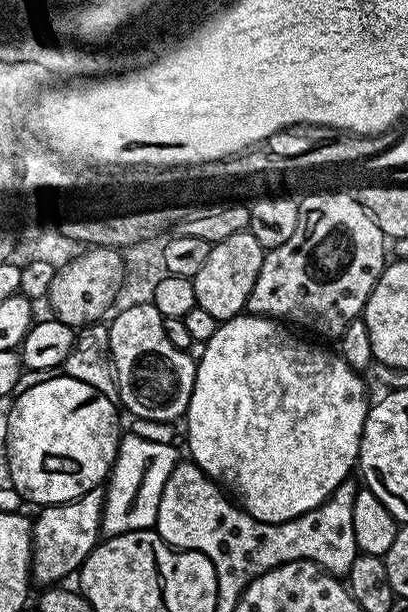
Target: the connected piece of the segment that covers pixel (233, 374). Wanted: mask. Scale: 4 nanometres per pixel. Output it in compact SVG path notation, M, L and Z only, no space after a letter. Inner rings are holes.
M244 313L234 315L231 319L222 320L217 333L213 333L213 337L209 337L209 341L202 344L203 356L198 356L197 359L195 384L185 416L187 447L191 450L190 462L196 463L210 479L219 484L220 488L230 492L237 500L238 506L242 507L244 511L251 514L257 521L266 523L284 523L290 519L301 517L320 507L341 484L348 482L350 475L347 474L356 470L359 461L361 433L369 406L367 387L363 384L364 376L360 372L351 368L344 361L342 355L334 350L333 352L326 351L325 348L318 347L315 343L306 343L305 340L298 339L291 331L294 330L290 326L284 325L278 319L268 319L266 315Z

